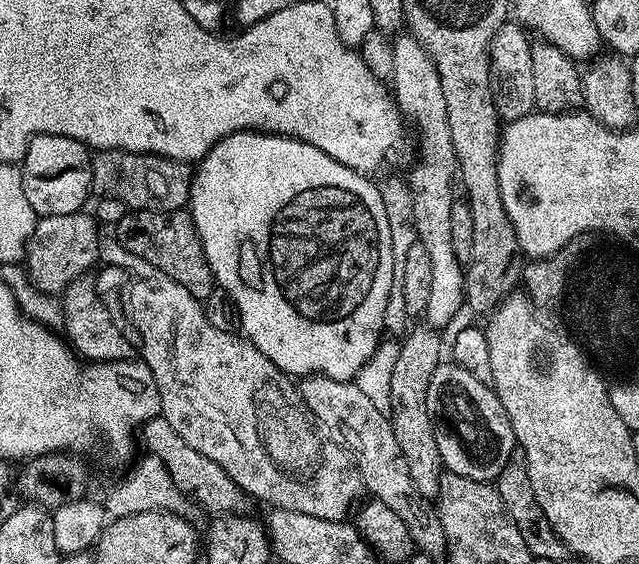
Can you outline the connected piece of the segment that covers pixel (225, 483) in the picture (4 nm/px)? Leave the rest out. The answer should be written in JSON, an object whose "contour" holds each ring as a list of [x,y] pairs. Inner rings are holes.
{"contour":[[[156,417],[143,424],[141,443],[147,446],[146,454],[157,456],[165,465],[165,469],[169,469],[169,477],[173,477],[179,491],[182,491],[188,500],[195,502],[196,499],[208,511],[208,516],[226,516],[228,513],[236,512],[233,510],[238,507],[239,502],[244,502],[243,492],[231,480],[229,473],[225,473],[225,469],[221,469],[221,465],[217,465],[217,461],[209,461],[209,457],[205,457],[205,453],[197,453],[197,449],[193,449],[193,445],[181,441],[177,429],[173,429],[173,425],[169,425],[169,421]]]}

